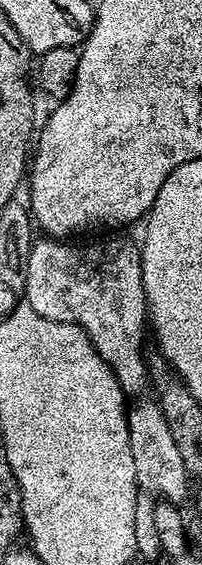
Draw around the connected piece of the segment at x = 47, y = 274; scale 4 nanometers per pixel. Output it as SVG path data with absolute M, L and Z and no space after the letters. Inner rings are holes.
M41 237L33 244L27 261L24 302L41 319L59 321L81 327L93 343L94 349L109 364L126 396L133 397L147 387L146 356L141 356L141 338L147 335L147 308L141 253L136 242L129 239L105 239L102 243L73 243L52 237Z

